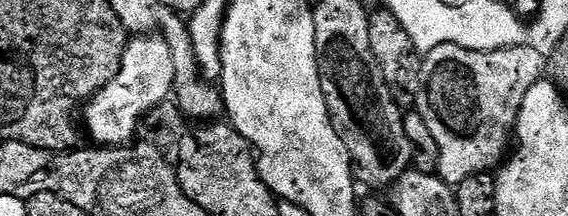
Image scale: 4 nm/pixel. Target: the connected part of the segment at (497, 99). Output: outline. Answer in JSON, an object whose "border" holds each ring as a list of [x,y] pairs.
{"border":[[[441,44],[426,51],[414,109],[437,144],[437,173],[444,182],[457,187],[461,180],[494,171],[504,161],[517,130],[525,92],[544,74],[545,55],[532,46],[470,50],[457,44]]]}

